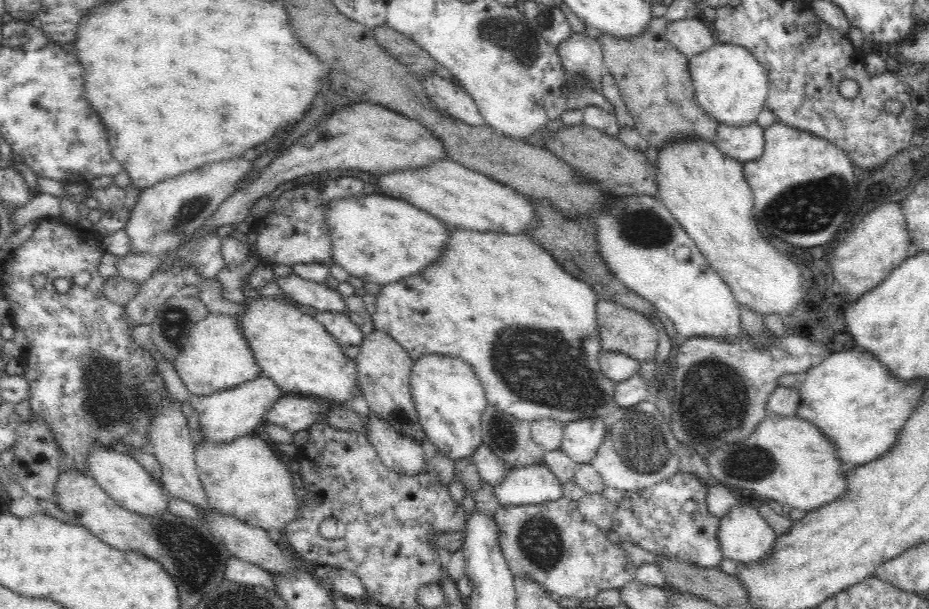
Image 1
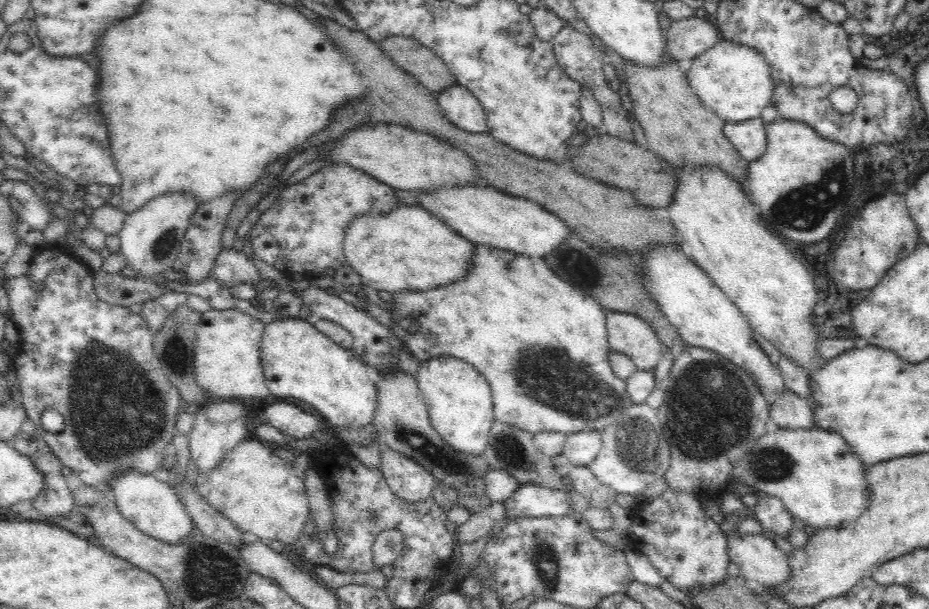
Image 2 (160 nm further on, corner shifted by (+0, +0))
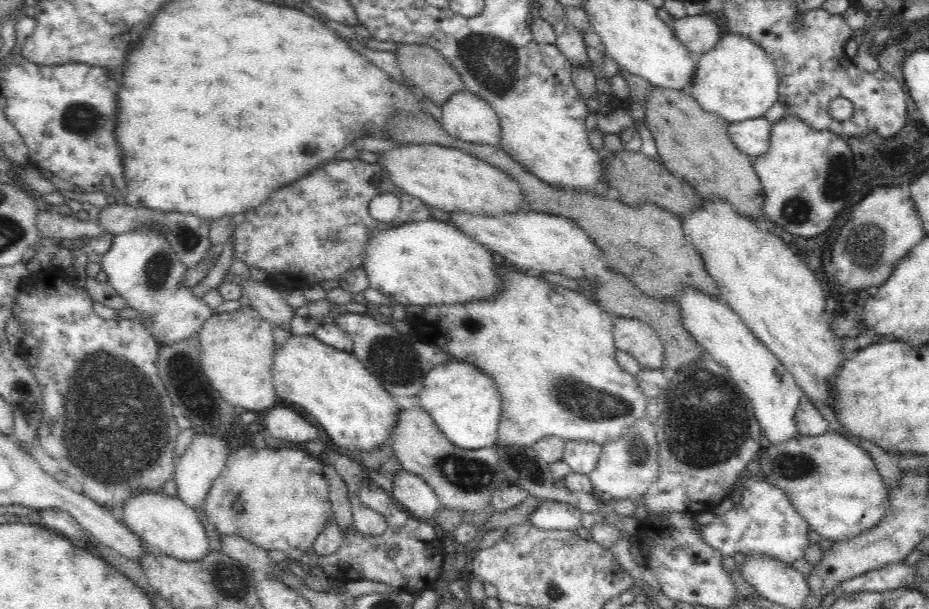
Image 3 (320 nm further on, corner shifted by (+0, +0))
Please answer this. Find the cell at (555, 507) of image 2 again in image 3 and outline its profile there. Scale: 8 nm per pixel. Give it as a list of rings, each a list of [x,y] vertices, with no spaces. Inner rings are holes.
[[[545,500],[530,515],[529,522],[540,529],[574,531],[580,527],[581,512],[565,503]]]

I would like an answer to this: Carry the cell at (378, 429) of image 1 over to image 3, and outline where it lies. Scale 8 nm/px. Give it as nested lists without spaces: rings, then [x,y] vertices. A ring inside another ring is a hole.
[[[403,468],[392,479],[393,490],[390,493],[400,507],[410,511],[412,517],[433,524],[441,504],[432,488]]]

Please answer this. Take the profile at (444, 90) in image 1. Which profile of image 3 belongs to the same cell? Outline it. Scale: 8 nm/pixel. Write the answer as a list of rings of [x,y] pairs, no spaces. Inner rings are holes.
[[[465,90],[450,96],[440,107],[443,129],[454,139],[479,146],[502,146],[500,119],[482,98]]]

